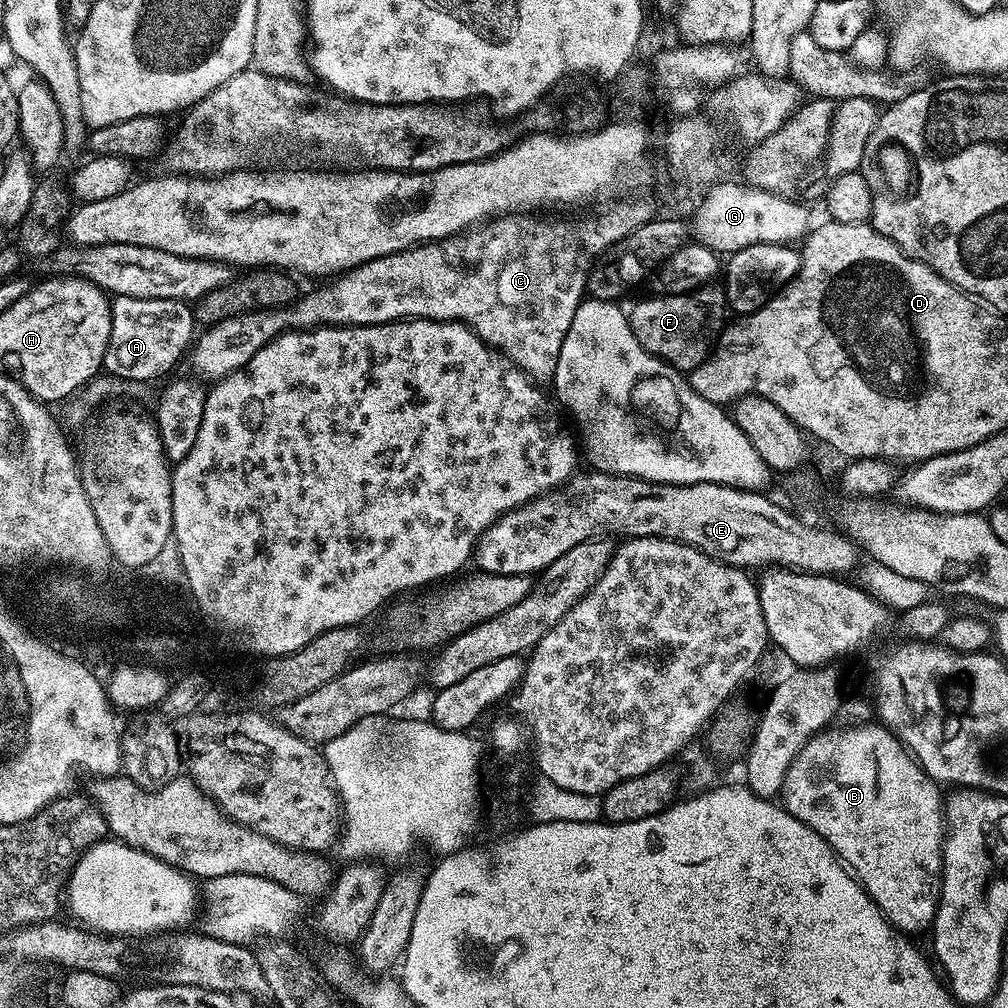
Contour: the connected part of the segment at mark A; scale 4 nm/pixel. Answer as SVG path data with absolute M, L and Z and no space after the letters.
M116 296L111 305L110 340L104 355L103 371L121 381L167 377L167 372L179 362L183 352L185 355L189 351L193 343L193 309L183 300L170 298Z

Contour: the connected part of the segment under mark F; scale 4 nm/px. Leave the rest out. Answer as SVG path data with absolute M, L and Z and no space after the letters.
M705 286L695 292L673 296L652 294L649 300L640 300L630 308L630 319L634 334L643 348L687 374L708 357L717 331L716 320L722 319L724 312L726 297L723 291L716 286Z

